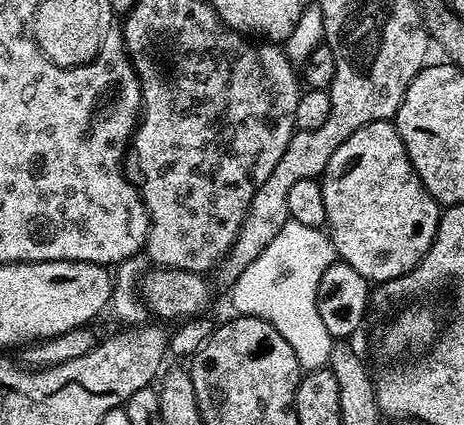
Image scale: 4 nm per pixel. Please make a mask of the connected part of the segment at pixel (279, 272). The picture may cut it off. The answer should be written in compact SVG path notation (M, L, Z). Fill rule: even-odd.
M289 221L284 224L284 228L280 228L280 232L276 232L276 240L272 240L272 244L268 244L268 248L264 248L264 252L260 252L260 256L256 256L256 260L252 260L252 264L248 264L244 272L240 272L240 276L228 290L230 302L234 305L233 313L244 318L259 318L272 324L272 328L276 328L276 332L280 332L280 336L288 340L292 352L296 352L299 367L306 372L323 369L329 363L330 353L336 345L336 340L320 321L320 312L316 308L320 278L334 261L334 243L322 230L304 228L304 224Z

